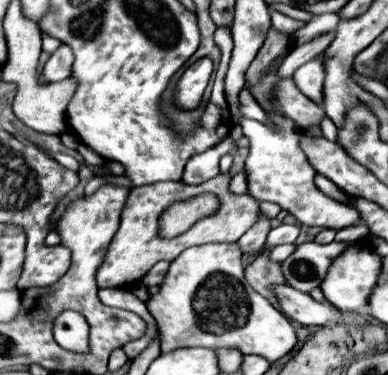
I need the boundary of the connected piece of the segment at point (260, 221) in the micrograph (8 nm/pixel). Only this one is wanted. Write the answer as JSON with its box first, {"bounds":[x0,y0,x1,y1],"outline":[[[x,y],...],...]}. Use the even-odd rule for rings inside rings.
{"bounds":[237,213,271,253],"outline":[[[259,213],[255,225],[237,241],[243,249],[243,253],[257,253],[263,245],[265,245],[265,239],[271,231],[271,219],[263,213]]]}

